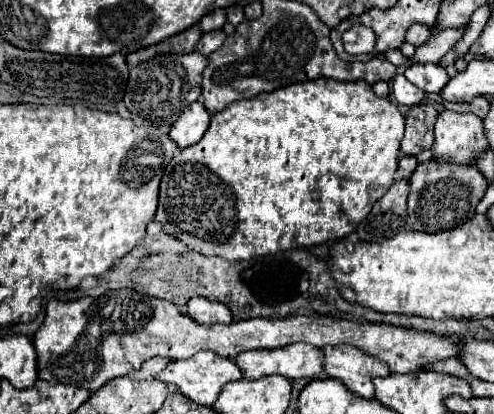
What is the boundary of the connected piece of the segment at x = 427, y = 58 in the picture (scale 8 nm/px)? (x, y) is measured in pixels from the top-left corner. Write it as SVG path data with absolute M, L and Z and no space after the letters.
M468 24L462 26L460 30L456 28L448 28L448 30L442 30L440 34L432 36L424 46L420 46L416 50L416 54L412 56L412 62L438 62L466 32Z

